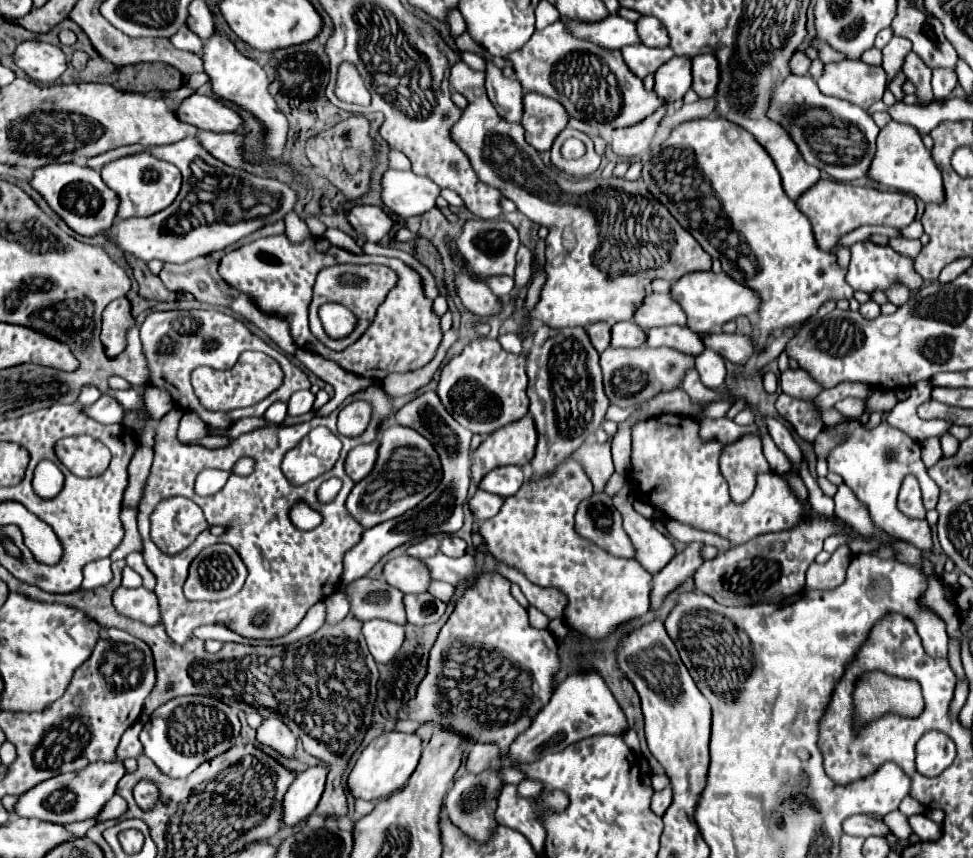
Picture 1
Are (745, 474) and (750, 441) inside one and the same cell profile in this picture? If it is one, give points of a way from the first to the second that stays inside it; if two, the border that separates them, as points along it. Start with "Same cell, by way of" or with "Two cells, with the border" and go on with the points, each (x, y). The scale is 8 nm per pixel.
Same cell, by way of (742, 471)

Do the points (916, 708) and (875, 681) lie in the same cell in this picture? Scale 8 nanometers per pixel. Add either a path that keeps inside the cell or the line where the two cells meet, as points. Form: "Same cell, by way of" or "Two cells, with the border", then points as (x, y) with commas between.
Same cell, by way of (895, 693)

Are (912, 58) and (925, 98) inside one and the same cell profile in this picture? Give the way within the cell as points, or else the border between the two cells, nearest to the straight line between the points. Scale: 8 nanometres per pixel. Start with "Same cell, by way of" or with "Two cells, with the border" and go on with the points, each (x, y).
Same cell, by way of (925, 74)

